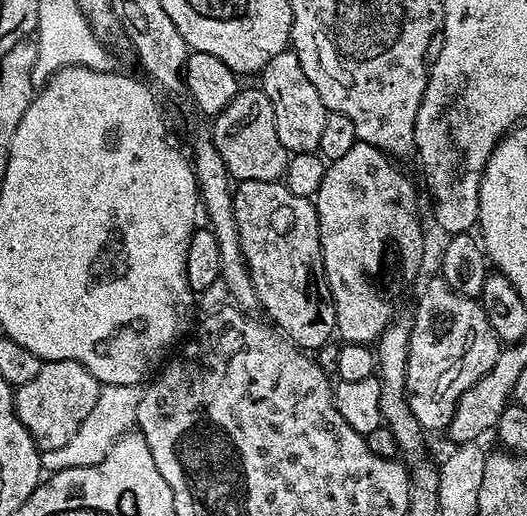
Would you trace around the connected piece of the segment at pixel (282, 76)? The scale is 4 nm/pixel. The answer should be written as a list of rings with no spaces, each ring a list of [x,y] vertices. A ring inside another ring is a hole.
[[[294,49],[277,53],[277,57],[263,67],[261,78],[261,90],[265,97],[269,97],[269,105],[273,105],[273,117],[277,121],[277,137],[281,145],[285,145],[291,155],[318,152],[328,110],[321,101],[321,93],[313,89],[313,81],[305,77],[305,69],[301,69],[301,61],[297,61]]]

